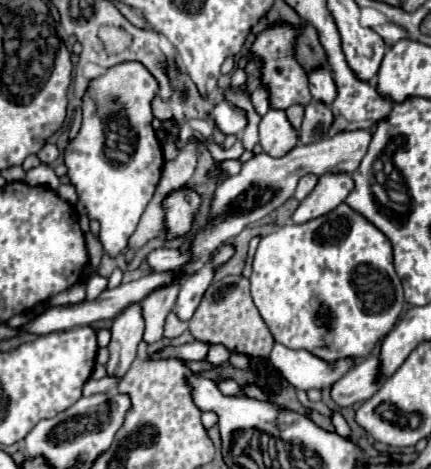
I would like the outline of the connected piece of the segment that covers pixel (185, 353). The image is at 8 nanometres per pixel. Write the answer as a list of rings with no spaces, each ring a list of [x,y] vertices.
[[[195,341],[181,346],[166,346],[162,350],[152,353],[153,360],[166,358],[180,358],[188,361],[203,361],[207,357],[209,345]]]

